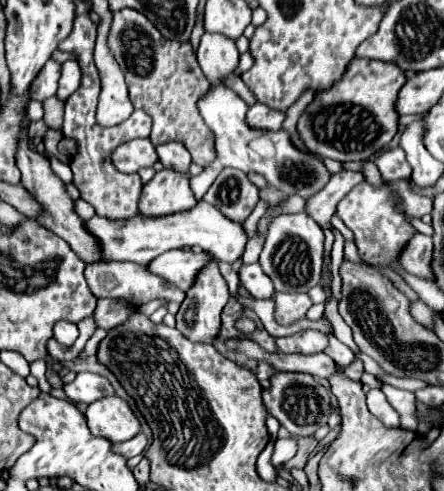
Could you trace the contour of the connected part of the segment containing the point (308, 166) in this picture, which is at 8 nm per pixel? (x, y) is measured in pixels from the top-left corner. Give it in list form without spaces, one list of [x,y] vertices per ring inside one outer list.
[[[219,84],[209,86],[207,94],[199,98],[197,108],[199,108],[199,114],[203,116],[205,124],[215,134],[215,150],[217,150],[217,158],[199,174],[199,180],[191,180],[191,192],[195,192],[197,202],[205,196],[209,184],[215,180],[215,176],[225,166],[231,166],[231,168],[237,168],[243,172],[257,172],[277,190],[281,190],[285,194],[299,194],[303,198],[313,196],[329,182],[331,174],[325,170],[321,158],[299,152],[291,144],[289,134],[285,130],[259,132],[259,130],[247,128],[247,124],[245,124],[247,104],[231,88],[219,86]]]

